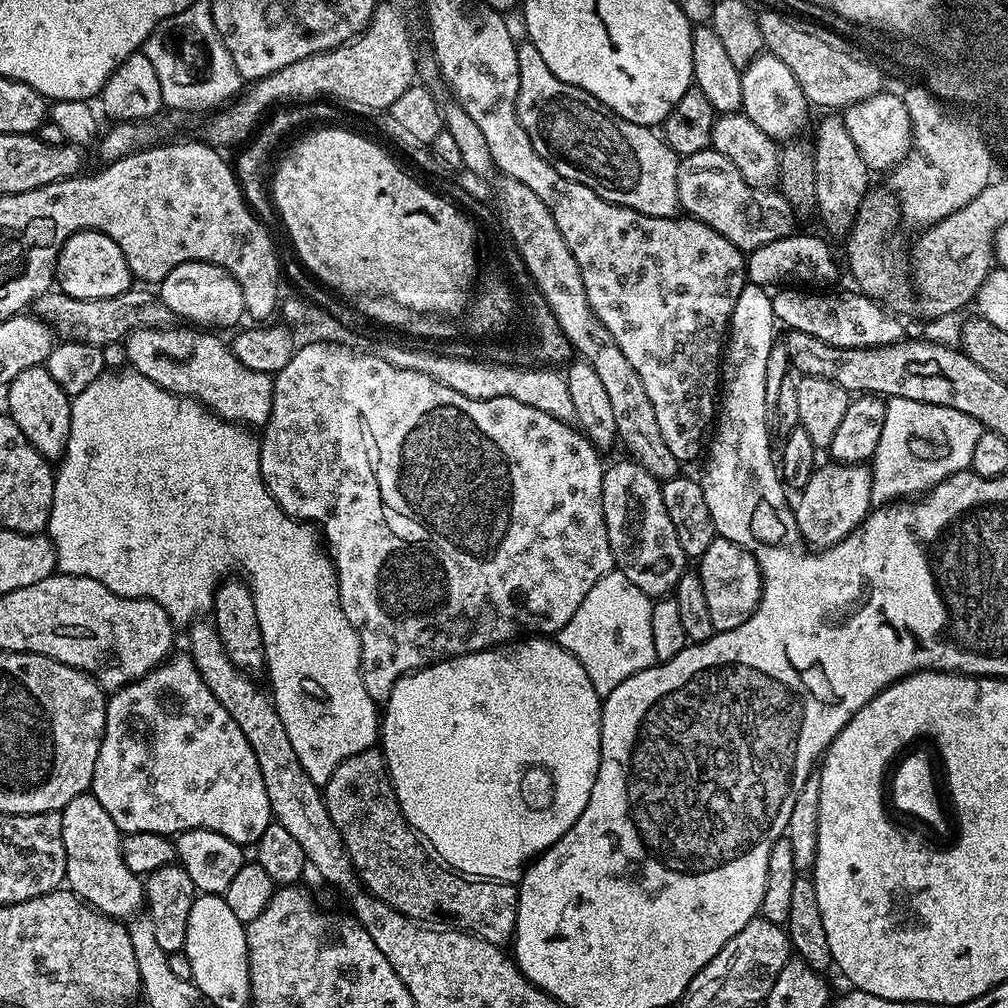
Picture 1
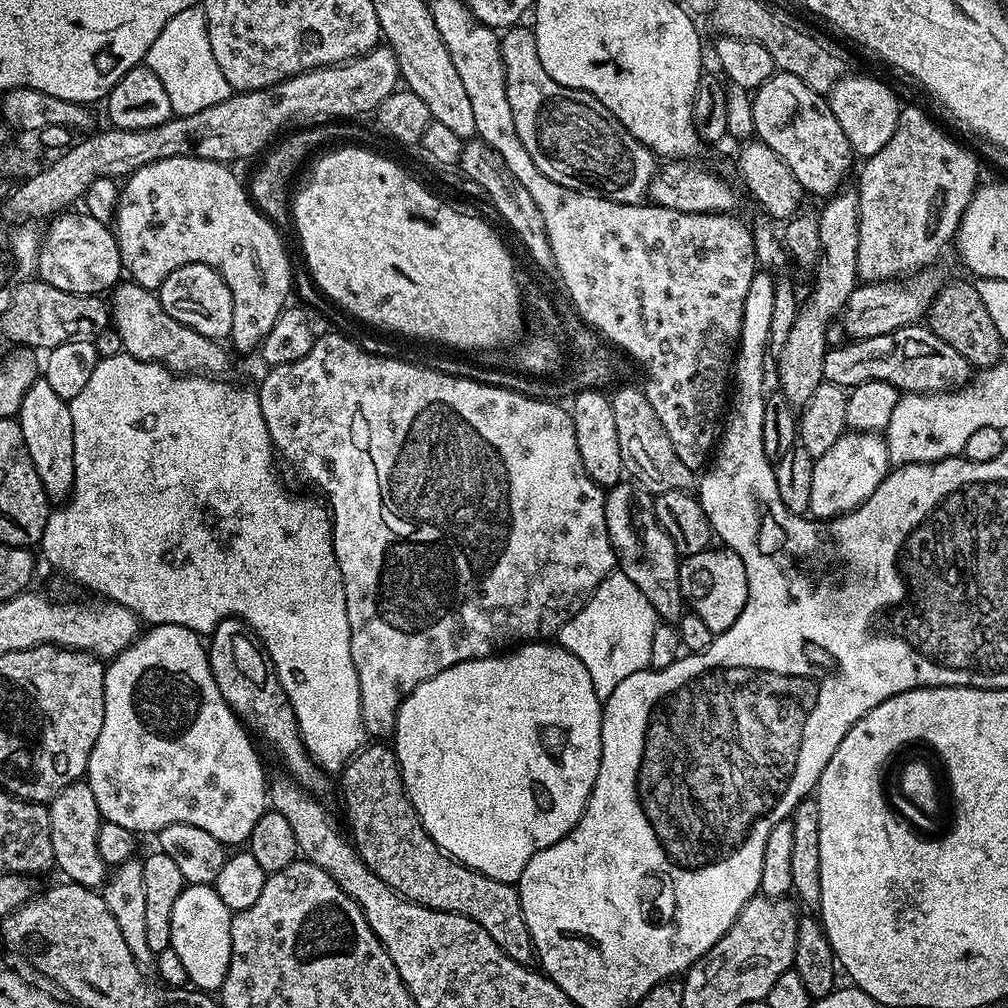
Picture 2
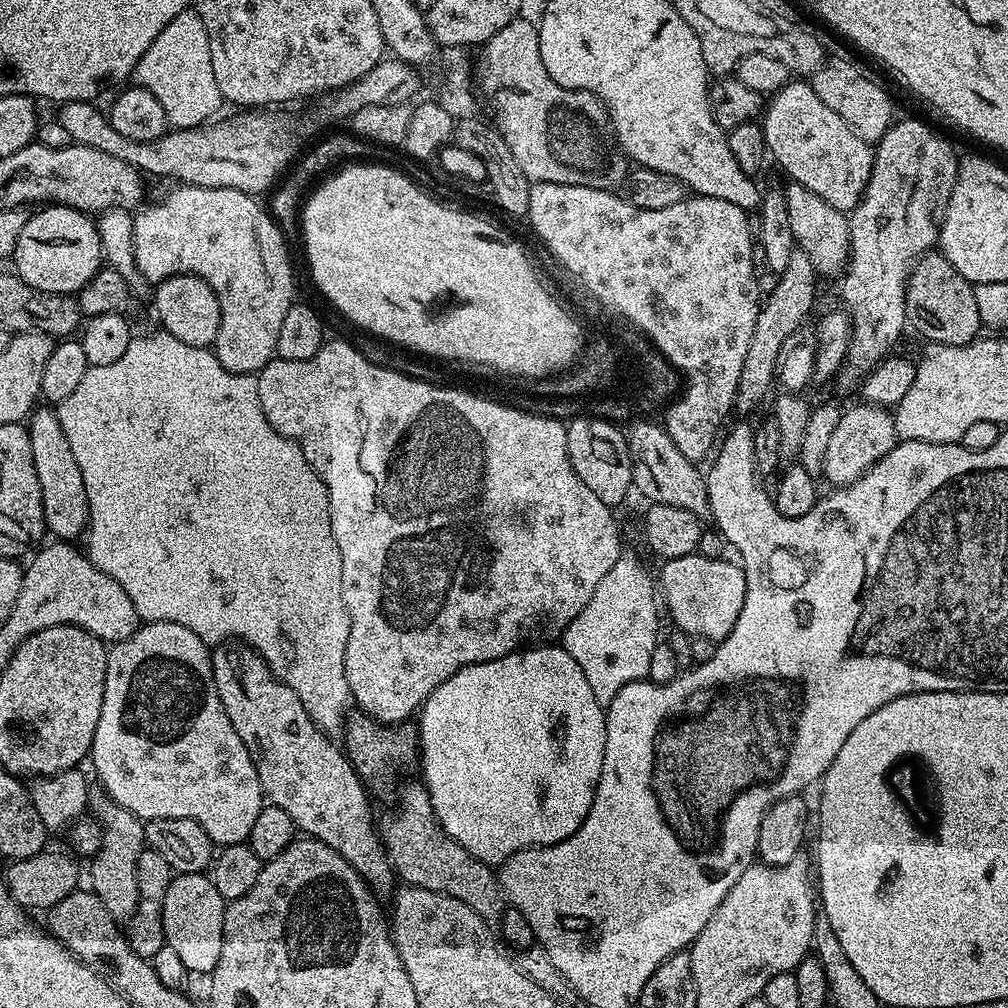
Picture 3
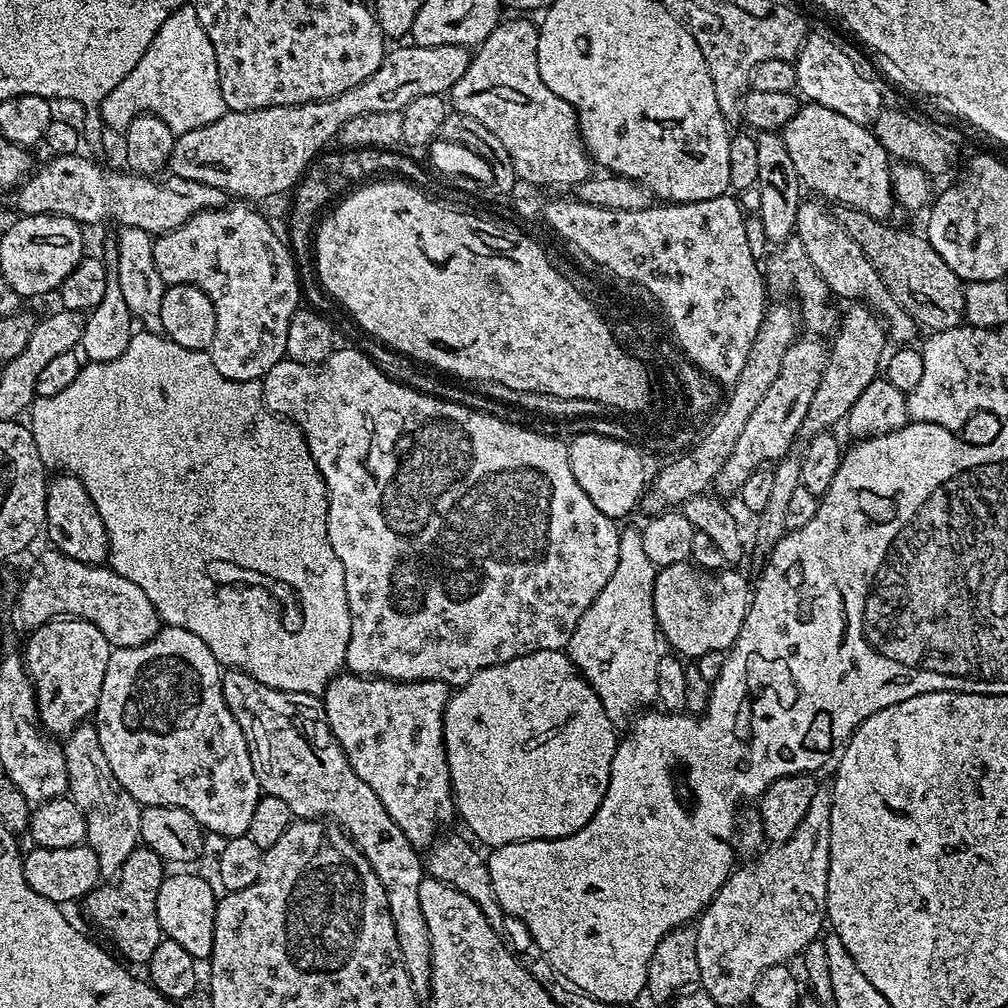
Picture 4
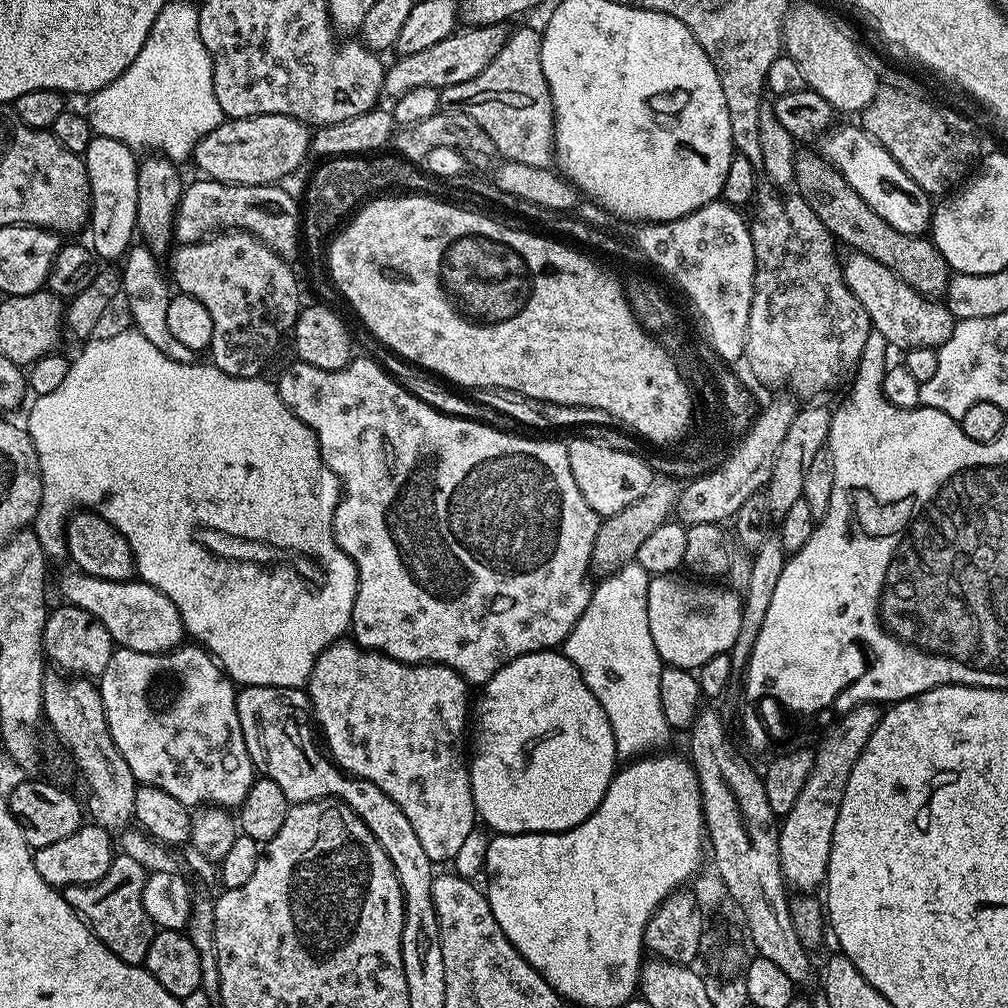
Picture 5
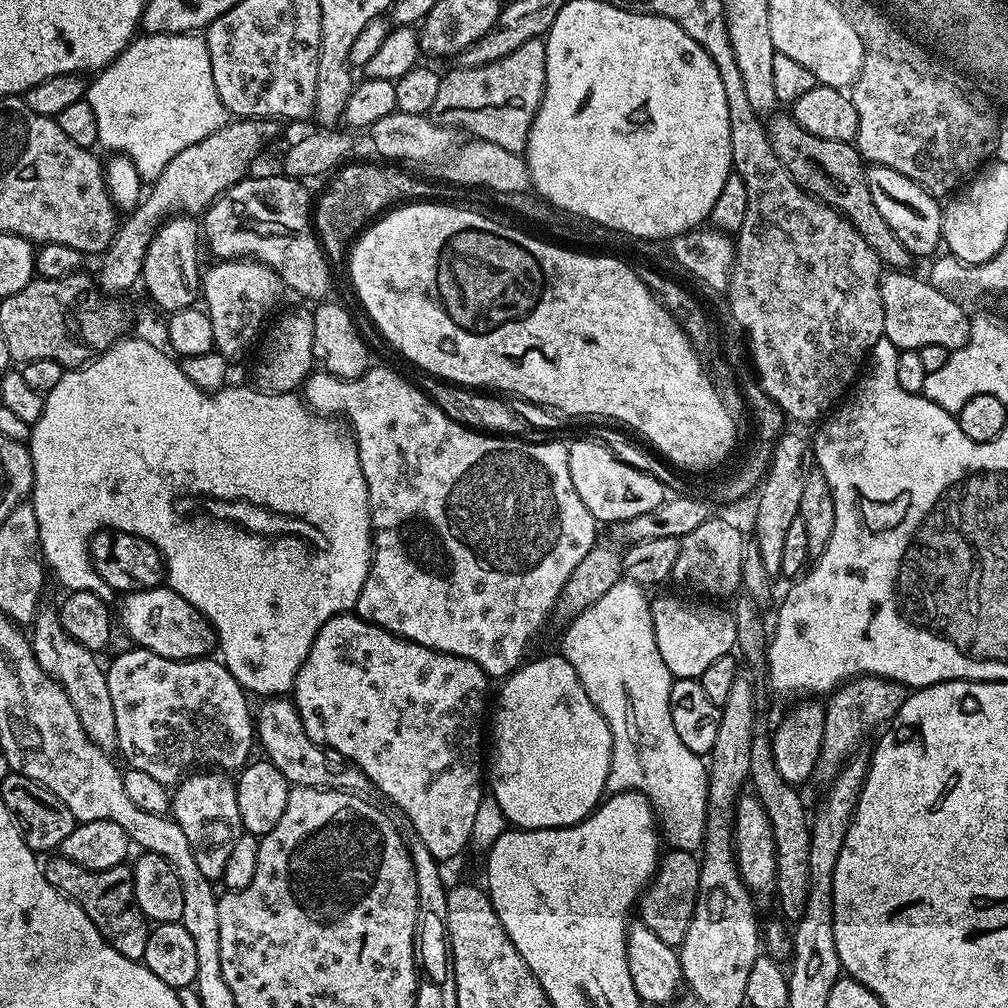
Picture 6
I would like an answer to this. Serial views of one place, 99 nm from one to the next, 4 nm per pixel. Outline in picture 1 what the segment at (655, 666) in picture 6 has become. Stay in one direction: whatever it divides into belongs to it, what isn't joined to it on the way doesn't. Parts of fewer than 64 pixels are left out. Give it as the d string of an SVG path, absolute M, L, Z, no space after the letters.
M613 570L594 582L590 594L582 598L582 606L574 610L574 618L570 618L570 622L566 622L558 633L558 643L574 654L578 662L582 662L600 697L610 695L618 686L622 686L622 682L626 682L626 678L657 663L654 638L650 631L652 605L649 596L638 590L629 578Z

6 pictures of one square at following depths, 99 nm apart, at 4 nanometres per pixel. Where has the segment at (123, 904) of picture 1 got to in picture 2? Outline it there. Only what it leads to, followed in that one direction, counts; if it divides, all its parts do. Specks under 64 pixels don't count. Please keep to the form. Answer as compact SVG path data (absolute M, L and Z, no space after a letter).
M87 782L66 786L50 801L47 809L50 814L50 842L54 842L56 855L55 867L60 867L73 884L99 889L106 880L106 865L98 854L98 830L102 817L98 802L94 802L94 790L90 790Z

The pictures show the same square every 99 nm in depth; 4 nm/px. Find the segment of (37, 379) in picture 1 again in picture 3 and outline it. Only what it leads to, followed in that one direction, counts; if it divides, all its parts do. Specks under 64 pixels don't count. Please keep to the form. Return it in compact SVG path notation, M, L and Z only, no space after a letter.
M40 406L27 417L26 427L30 438L30 454L34 454L34 470L38 470L38 486L42 490L42 510L44 526L52 532L57 541L76 542L88 530L90 518L90 502L86 498L86 482L82 482L82 470L78 470L78 461L70 451L70 442L66 442L66 433L62 430L62 422L58 422L55 411L48 406Z

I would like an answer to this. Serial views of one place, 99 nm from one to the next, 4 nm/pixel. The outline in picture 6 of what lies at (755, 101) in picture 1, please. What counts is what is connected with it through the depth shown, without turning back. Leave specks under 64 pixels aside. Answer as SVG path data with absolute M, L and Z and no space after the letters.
M881 164L871 165L866 172L870 198L874 198L874 206L878 206L878 214L886 218L886 226L894 230L898 242L906 246L913 257L931 257L941 247L942 234L942 204L935 196L931 196L918 182L906 178L906 174L898 174L898 170L890 170Z

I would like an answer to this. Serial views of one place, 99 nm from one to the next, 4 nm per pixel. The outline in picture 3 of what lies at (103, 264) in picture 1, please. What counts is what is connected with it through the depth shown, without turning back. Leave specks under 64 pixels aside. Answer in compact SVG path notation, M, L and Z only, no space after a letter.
M54 204L29 215L22 234L18 234L10 260L16 263L15 275L22 282L34 286L34 290L66 296L79 293L80 288L100 271L104 251L91 215L67 208L65 204Z

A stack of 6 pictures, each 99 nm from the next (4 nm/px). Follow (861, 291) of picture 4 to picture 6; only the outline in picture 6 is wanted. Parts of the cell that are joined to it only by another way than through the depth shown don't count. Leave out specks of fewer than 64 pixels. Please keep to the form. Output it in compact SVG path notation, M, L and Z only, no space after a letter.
M888 270L881 275L884 336L901 350L918 350L922 346L942 346L955 350L966 346L972 321L959 299L938 290L927 279L911 276L908 270Z

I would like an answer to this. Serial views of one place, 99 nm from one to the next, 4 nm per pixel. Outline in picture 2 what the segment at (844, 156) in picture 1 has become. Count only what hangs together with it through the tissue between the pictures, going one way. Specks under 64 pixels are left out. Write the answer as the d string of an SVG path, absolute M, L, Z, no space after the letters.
M842 190L829 197L818 214L819 238L822 250L814 269L814 290L798 309L797 318L788 334L784 350L776 356L779 393L796 410L810 400L814 390L824 382L822 362L828 349L827 334L830 325L843 313L844 306L859 283L858 258L858 204L859 193Z

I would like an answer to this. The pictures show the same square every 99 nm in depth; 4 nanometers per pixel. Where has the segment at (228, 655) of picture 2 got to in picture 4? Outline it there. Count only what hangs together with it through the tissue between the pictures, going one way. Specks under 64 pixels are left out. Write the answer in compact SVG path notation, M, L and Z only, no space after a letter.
M239 670L223 673L222 690L226 706L230 706L230 714L234 714L248 748L252 751L252 765L261 793L282 798L282 802L290 806L293 817L302 820L323 818L343 828L356 843L366 862L370 862L374 874L378 874L378 882L382 882L382 890L386 890L386 902L390 918L394 922L398 950L402 950L402 962L410 978L410 986L416 991L417 997L427 997L432 990L432 951L430 934L426 930L426 918L422 918L422 906L418 903L418 886L426 879L421 853L410 842L410 838L406 838L406 834L398 830L394 818L386 814L386 806L382 806L378 794L374 794L374 790L370 790L370 786L366 786L366 782L362 782L362 778L354 774L342 746L336 741L328 721L324 719L321 697L271 688Z

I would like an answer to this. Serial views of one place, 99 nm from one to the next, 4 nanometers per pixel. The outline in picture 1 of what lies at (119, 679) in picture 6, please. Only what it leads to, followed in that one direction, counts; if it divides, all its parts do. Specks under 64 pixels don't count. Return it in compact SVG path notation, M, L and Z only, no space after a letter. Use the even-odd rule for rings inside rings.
M173 654L152 672L130 682L107 697L106 726L98 762L94 762L94 778L90 795L102 802L102 810L114 818L121 833L149 832L172 838L191 828L221 832L237 844L255 844L262 830L273 823L270 798L266 798L266 782L258 770L258 758L252 756L246 734L238 730L238 722L210 694L210 686L202 682L198 666L191 656ZM112 756L116 756L116 801L112 804Z

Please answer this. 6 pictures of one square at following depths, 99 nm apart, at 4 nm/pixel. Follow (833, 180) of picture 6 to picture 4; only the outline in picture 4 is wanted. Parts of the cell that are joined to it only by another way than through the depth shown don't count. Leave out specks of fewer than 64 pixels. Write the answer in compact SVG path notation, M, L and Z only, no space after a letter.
M840 206L835 209L834 215L842 226L842 230L846 230L846 234L850 234L850 238L854 238L854 242L858 242L858 246L864 252L864 257L874 266L876 273L884 279L888 293L916 319L916 323L921 329L928 328L929 333L941 332L961 327L965 323L965 281L960 280L958 274L954 274L954 270L950 270L950 266L946 266L946 262L942 262L942 254L938 254L938 250L934 250L934 246L930 246L927 235L920 233L919 236L916 232L897 231L891 228L891 223L875 220L873 216L857 208Z

